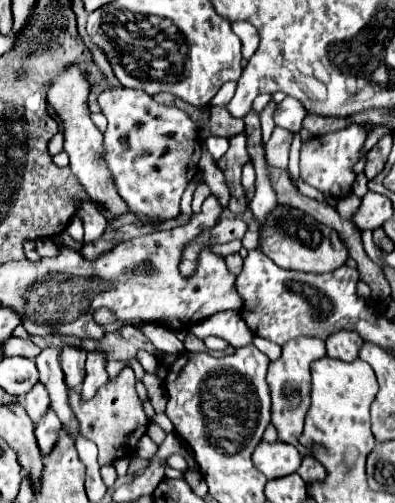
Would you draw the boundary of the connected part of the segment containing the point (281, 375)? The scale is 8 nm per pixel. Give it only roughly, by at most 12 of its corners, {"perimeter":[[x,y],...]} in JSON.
{"perimeter":[[293,339],[271,361],[271,423],[301,455],[297,437],[311,403],[309,365],[325,341]]}

